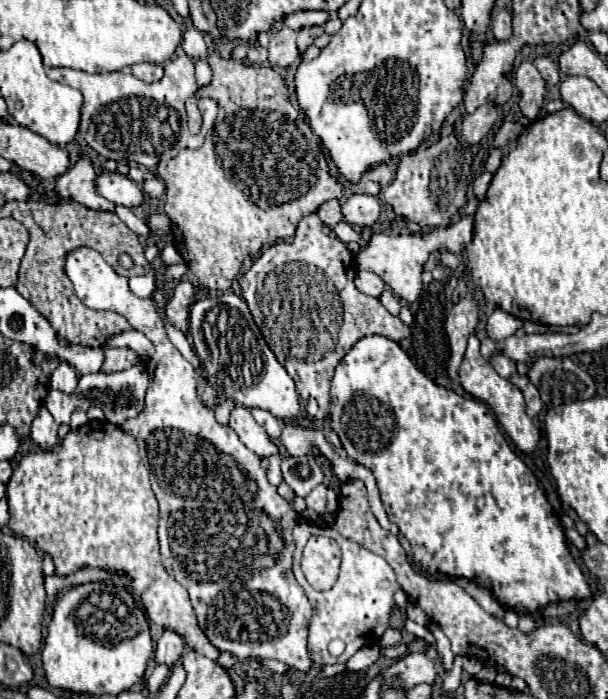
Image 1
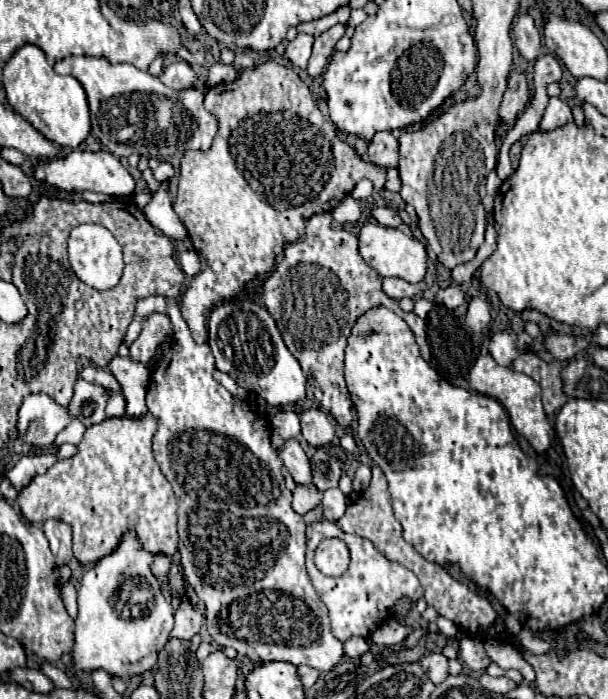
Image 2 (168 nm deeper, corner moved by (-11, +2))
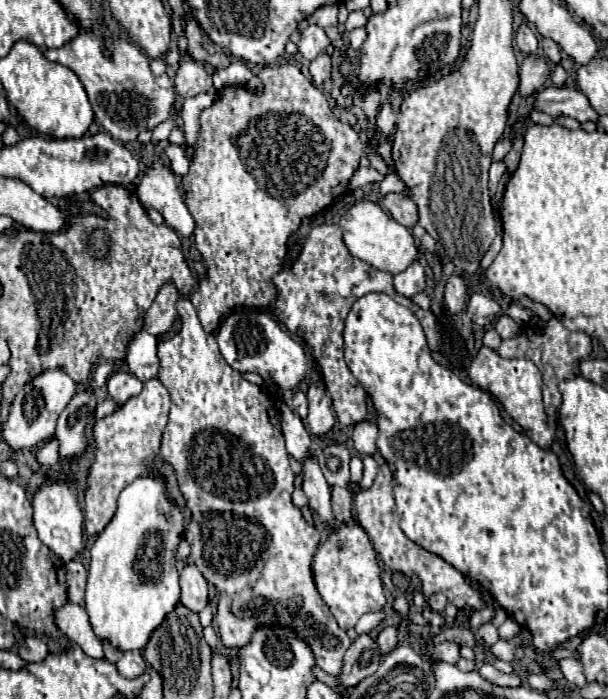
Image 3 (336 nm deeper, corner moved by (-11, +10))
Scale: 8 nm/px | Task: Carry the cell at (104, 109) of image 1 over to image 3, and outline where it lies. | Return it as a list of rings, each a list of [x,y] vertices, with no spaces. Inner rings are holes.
[[[84,32],[56,50],[46,50],[46,58],[60,62],[62,66],[76,72],[86,88],[88,100],[92,104],[96,122],[120,142],[136,140],[140,130],[154,130],[158,124],[178,116],[176,92],[172,80],[162,74],[152,74],[148,66],[148,56],[130,40],[120,36],[96,36]],[[110,50],[110,54],[106,54]]]

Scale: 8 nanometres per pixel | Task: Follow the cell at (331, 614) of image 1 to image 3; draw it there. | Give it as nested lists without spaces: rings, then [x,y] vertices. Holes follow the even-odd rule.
[[[332,524],[326,540],[314,554],[312,572],[324,604],[330,608],[342,630],[354,628],[362,614],[384,606],[384,588],[380,576],[382,566],[378,564],[378,552],[364,528],[356,524]]]

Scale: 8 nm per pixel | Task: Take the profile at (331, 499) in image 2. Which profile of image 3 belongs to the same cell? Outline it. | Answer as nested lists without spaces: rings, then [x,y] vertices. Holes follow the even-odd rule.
[[[332,486],[332,512],[338,522],[352,518],[352,492],[348,488]]]

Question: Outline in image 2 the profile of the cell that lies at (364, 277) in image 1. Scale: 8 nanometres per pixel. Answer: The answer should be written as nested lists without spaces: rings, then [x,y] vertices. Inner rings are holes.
[[[384,278],[382,286],[384,286],[384,292],[386,292],[390,298],[394,298],[394,300],[402,300],[402,298],[406,298],[406,296],[408,296],[408,298],[414,298],[416,294],[420,294],[420,292],[429,289],[429,286],[424,281],[417,284],[410,284],[410,282],[402,280],[402,278]]]

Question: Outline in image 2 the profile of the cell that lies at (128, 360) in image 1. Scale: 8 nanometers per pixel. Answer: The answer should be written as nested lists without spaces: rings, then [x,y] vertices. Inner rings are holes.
[[[152,312],[148,320],[144,320],[140,336],[130,346],[130,356],[138,362],[150,362],[156,354],[158,346],[172,336],[172,324],[164,312]]]

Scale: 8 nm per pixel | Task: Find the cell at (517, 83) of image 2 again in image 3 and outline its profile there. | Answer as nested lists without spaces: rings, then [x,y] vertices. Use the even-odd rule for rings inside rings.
[[[544,56],[524,58],[524,62],[520,66],[520,86],[518,86],[520,98],[526,98],[526,96],[532,96],[534,92],[538,92],[548,76],[550,76],[550,66]]]

